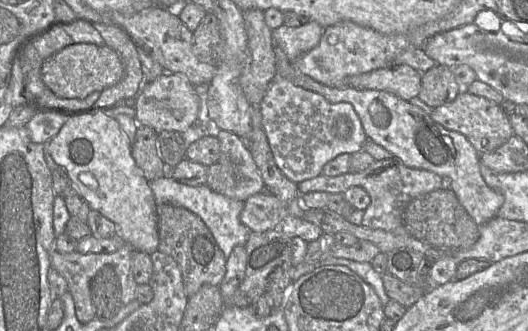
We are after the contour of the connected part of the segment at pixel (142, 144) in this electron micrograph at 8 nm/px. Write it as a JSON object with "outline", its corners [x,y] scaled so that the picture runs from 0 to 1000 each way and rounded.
{"outline":[[[261,375],[248,456],[278,547],[324,535],[326,508],[313,502],[305,480],[297,438],[297,402],[286,384]]]}

